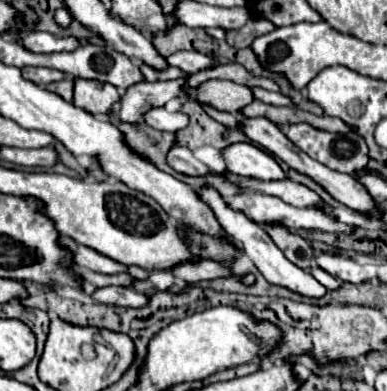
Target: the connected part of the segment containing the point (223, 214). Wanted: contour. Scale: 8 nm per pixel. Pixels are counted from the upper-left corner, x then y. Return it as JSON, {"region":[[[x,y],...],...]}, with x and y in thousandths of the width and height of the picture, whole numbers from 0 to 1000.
{"region":[[[525,473],[514,478],[514,504],[525,519],[540,524],[540,535],[550,540],[550,550],[561,555],[566,575],[576,581],[576,591],[628,632],[628,642],[638,647],[638,657],[659,673],[659,683],[680,698],[680,708],[695,719],[695,724],[711,724],[711,729],[731,729],[731,734],[747,734],[778,754],[793,754],[793,760],[835,760],[840,754],[840,734],[829,724],[819,724],[798,693],[783,693],[773,688],[767,678],[757,678],[726,642],[721,632],[700,616],[700,606],[685,596],[685,586],[674,575],[664,575],[659,565],[649,565],[628,540],[607,540],[587,524],[587,514],[571,504],[571,494],[561,483],[550,483],[545,473]]]}

